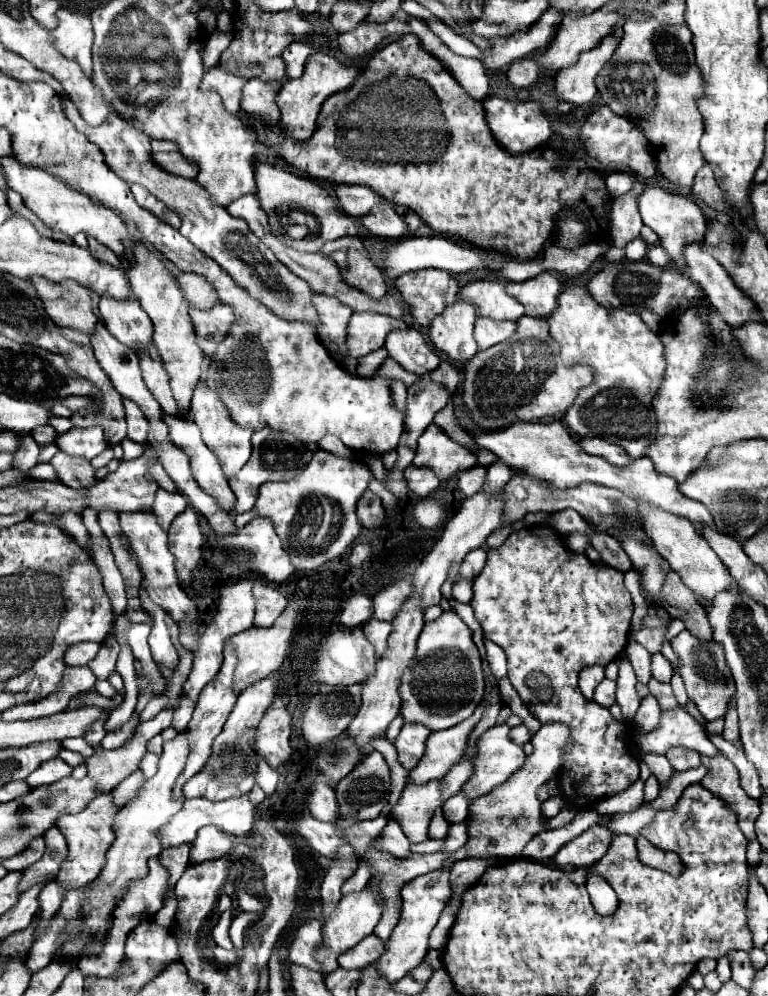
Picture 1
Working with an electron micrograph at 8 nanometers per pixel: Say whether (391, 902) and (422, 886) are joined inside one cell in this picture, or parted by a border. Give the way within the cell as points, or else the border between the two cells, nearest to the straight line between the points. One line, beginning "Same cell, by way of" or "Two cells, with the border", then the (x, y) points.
Two cells, with the border (392, 930), (398, 924), (401, 916), (402, 886), (411, 882), (414, 878), (418, 878), (418, 876), (434, 873), (436, 870), (442, 869)

